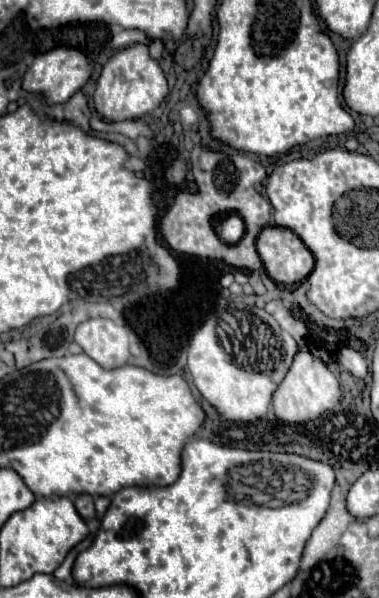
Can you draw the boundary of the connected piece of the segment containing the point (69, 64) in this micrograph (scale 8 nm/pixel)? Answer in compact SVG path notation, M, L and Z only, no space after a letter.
M56 46L34 58L32 66L24 74L22 88L28 92L42 92L48 96L50 104L58 104L58 102L66 102L74 92L78 92L88 82L90 74L92 74L92 66L84 52L72 46Z

